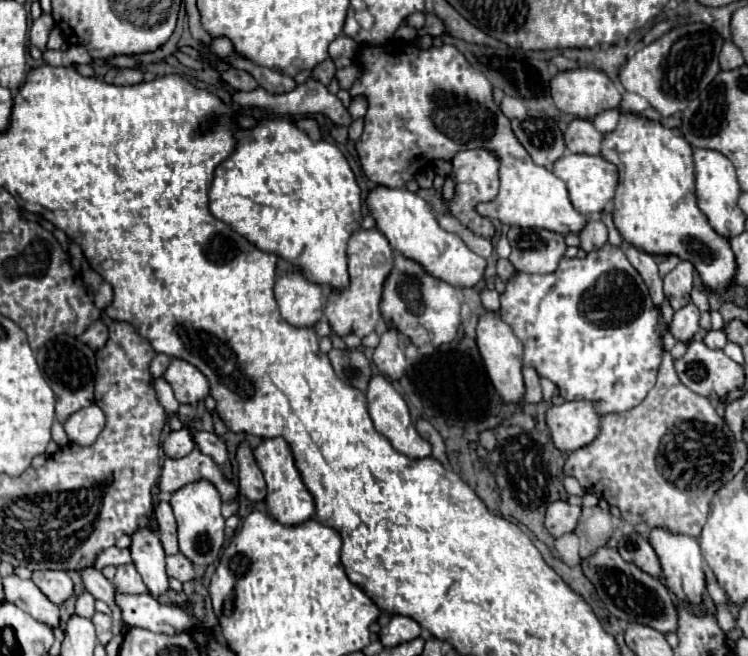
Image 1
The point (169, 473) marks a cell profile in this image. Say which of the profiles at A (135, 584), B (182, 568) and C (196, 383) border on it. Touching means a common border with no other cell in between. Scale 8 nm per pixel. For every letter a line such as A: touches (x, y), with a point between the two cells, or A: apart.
A: apart
B: apart
C: apart

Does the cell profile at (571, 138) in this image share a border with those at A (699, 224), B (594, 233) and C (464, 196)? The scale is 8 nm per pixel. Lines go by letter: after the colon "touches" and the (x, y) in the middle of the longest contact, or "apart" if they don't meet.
A: touches (600, 144)
B: apart
C: apart

